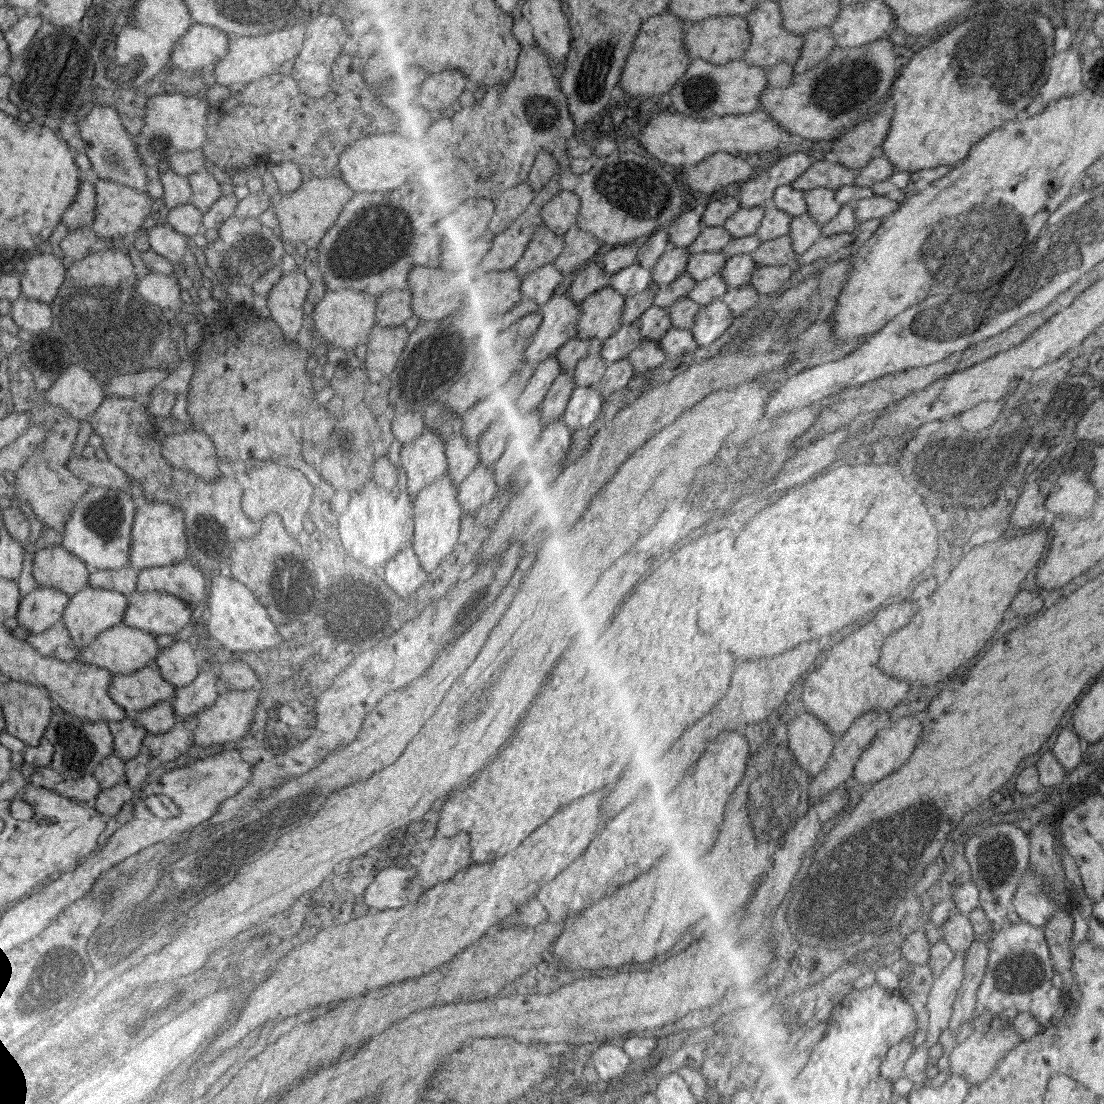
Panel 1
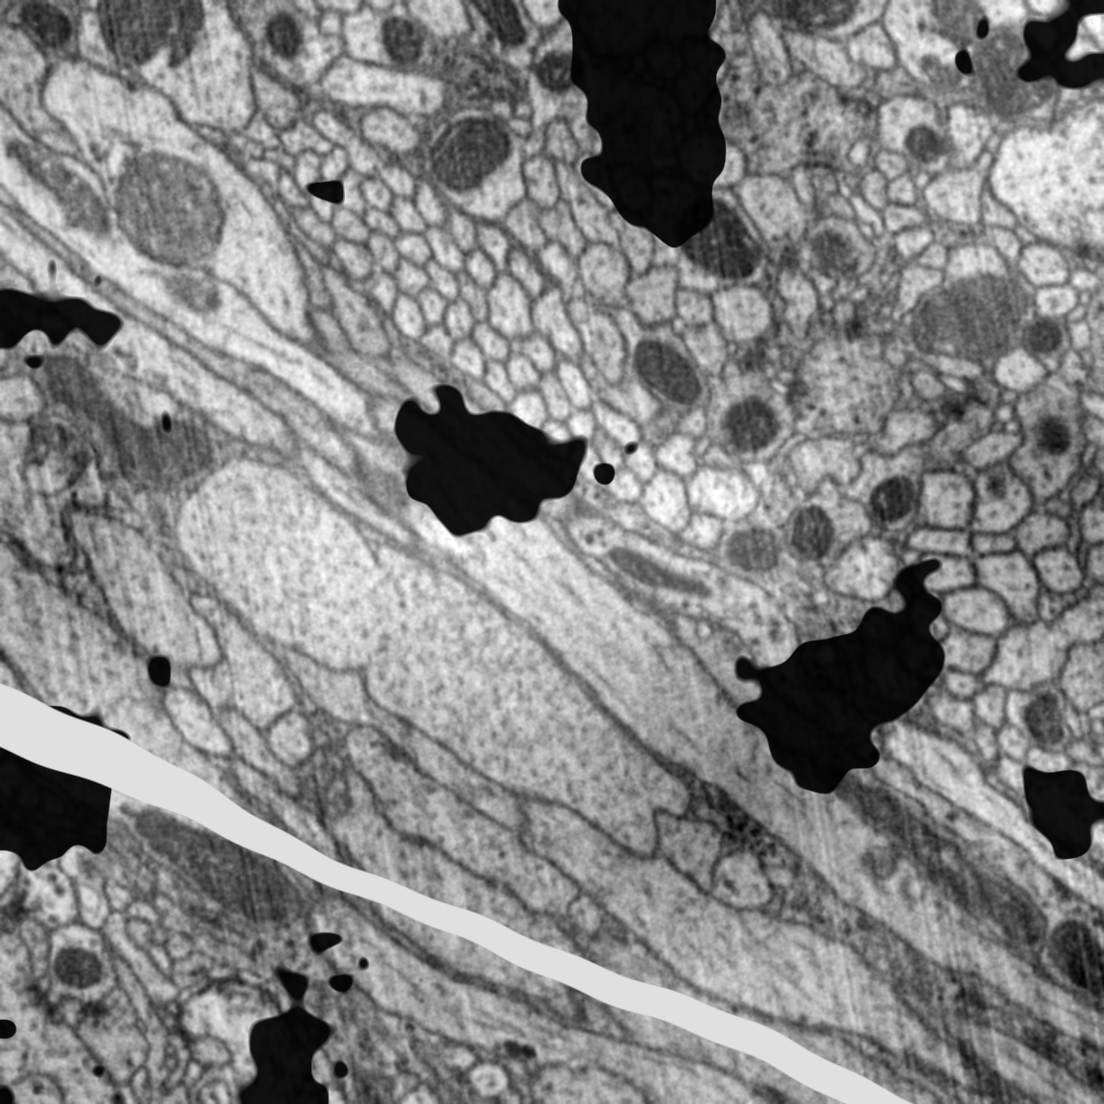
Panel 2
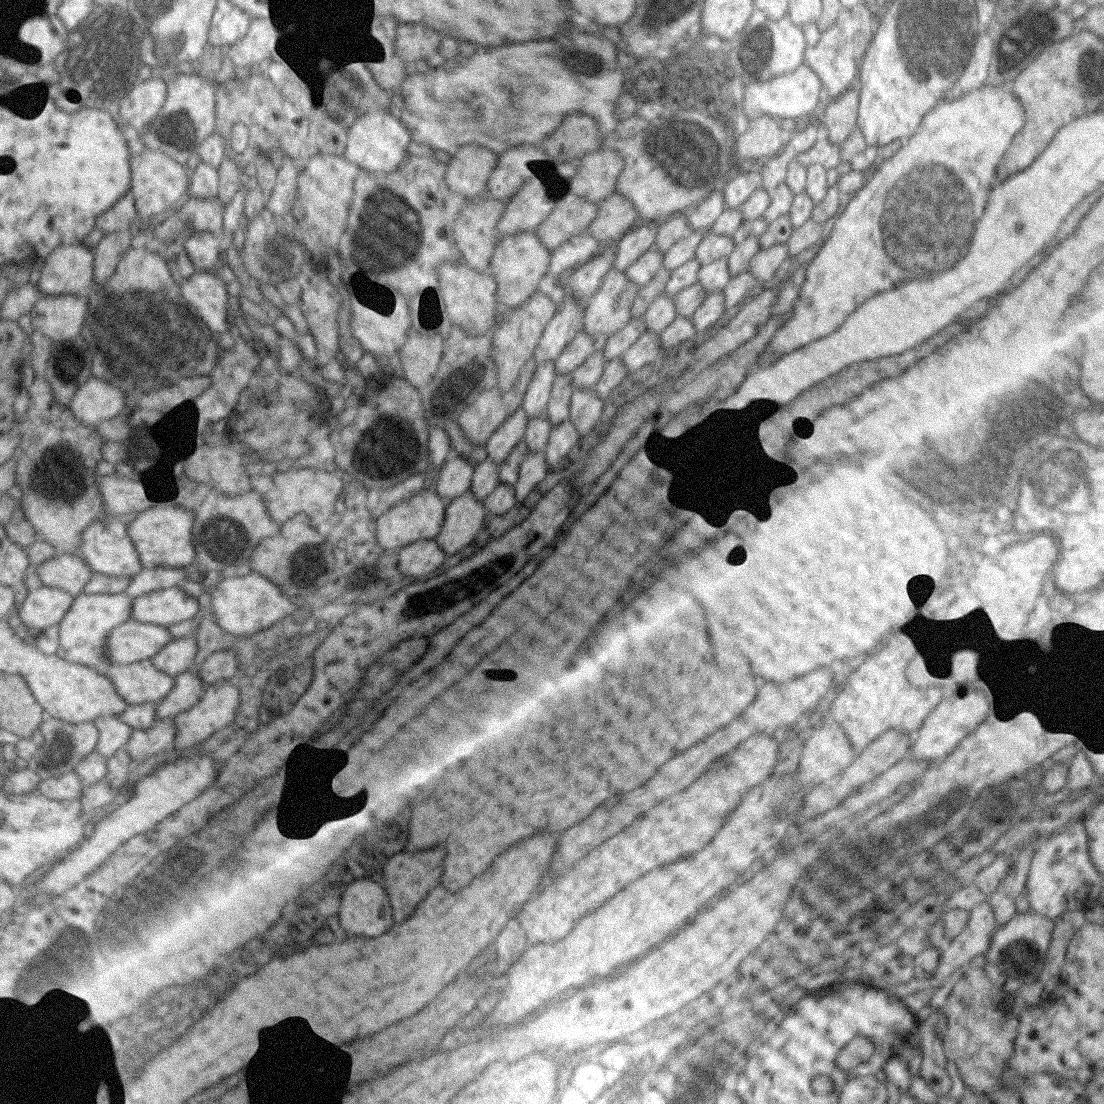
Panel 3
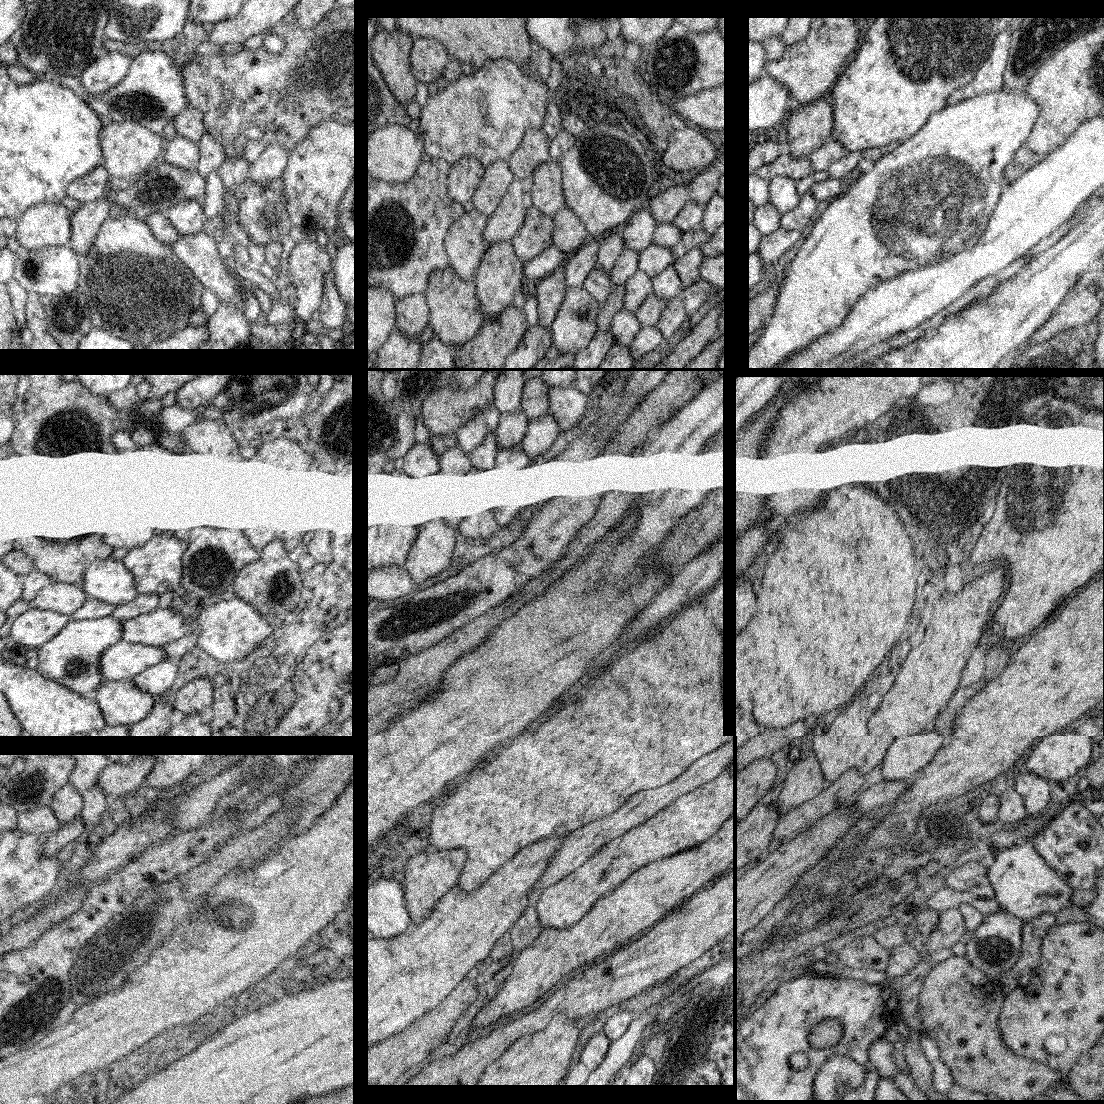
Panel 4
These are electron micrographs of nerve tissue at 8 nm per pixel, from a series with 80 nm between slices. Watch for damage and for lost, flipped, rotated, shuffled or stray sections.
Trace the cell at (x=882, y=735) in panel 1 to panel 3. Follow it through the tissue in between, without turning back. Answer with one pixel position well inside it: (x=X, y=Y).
(x=944, y=726)

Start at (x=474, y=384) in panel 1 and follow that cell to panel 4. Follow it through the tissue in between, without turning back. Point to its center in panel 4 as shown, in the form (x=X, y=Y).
(x=443, y=411)

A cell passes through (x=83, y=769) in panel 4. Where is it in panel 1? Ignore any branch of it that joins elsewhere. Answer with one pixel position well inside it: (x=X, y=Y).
(x=127, y=736)

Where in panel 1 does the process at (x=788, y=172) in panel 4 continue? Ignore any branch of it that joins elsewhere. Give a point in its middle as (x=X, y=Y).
(x=827, y=174)

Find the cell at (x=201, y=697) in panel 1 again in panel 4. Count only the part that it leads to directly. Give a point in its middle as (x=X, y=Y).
(x=147, y=731)

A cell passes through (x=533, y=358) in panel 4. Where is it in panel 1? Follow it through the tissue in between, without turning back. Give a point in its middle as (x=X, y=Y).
(x=559, y=314)

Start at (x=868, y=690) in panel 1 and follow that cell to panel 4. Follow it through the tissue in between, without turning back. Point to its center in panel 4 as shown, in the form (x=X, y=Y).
(x=847, y=739)

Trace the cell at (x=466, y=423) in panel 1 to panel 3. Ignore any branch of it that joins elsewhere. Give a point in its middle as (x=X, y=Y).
(x=499, y=446)

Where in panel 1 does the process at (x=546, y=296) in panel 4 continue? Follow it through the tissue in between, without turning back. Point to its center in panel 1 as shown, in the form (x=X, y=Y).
(x=590, y=278)

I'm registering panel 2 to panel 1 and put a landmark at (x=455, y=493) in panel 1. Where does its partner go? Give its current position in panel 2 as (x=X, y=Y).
(x=643, y=475)

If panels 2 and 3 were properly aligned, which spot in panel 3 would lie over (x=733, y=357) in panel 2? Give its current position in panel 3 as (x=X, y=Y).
(x=396, y=370)

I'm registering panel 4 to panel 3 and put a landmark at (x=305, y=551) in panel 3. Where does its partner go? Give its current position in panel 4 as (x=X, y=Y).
(x=279, y=572)

